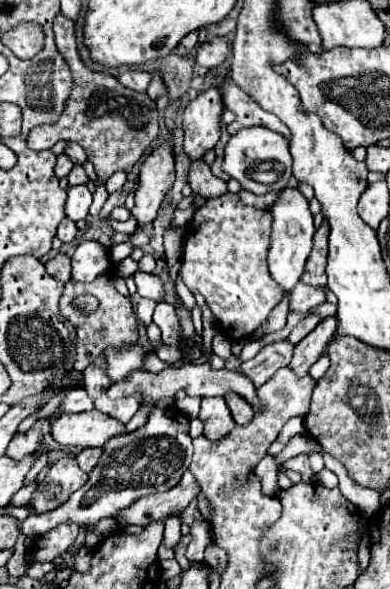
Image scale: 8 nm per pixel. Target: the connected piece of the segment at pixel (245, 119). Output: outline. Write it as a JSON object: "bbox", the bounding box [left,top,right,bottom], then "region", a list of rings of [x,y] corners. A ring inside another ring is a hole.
{"bbox":[218,79,290,141],"region":[[[228,79],[228,83],[220,83],[218,89],[220,89],[220,95],[222,95],[226,109],[236,113],[236,121],[228,125],[230,135],[238,133],[244,127],[256,127],[258,125],[258,127],[266,127],[266,129],[272,129],[276,133],[282,133],[290,141],[288,127],[276,115],[262,111],[262,107],[248,93],[244,93],[238,85],[234,85],[232,79]]]}

